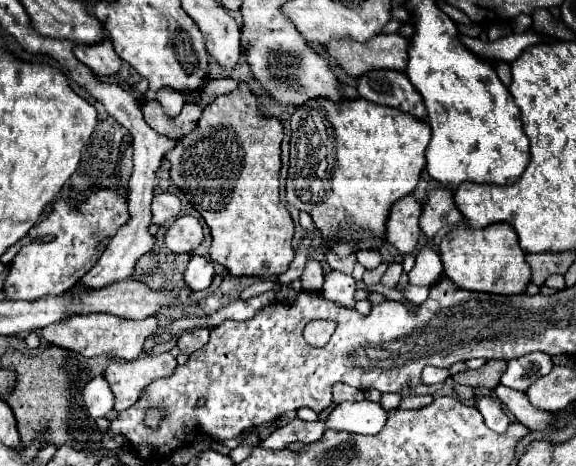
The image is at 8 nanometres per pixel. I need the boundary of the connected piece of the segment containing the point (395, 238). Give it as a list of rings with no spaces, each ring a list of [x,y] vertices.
[[[413,195],[395,201],[387,217],[385,241],[403,253],[415,251],[419,239],[419,215],[421,205],[415,201]]]

